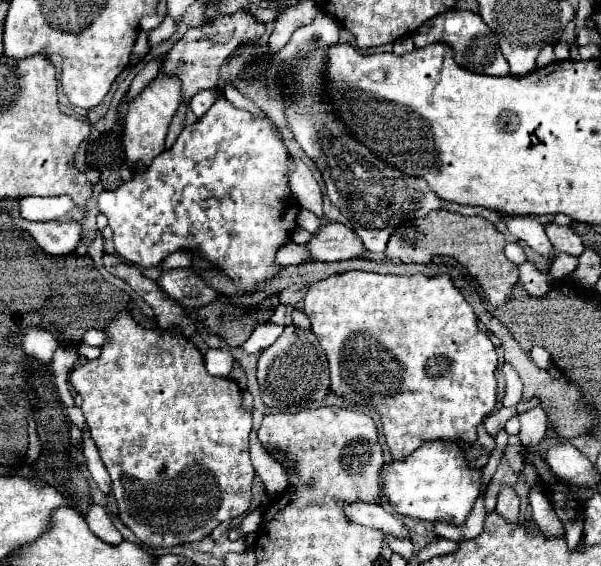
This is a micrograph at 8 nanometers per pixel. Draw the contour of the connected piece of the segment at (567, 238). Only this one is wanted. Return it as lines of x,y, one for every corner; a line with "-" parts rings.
547,223
545,231
547,231
549,239
553,241
553,245
557,247
557,251
565,251
565,253
575,255
575,257
579,257
583,253
585,247
583,247
579,235
575,235
571,231
571,227
559,227
555,223

